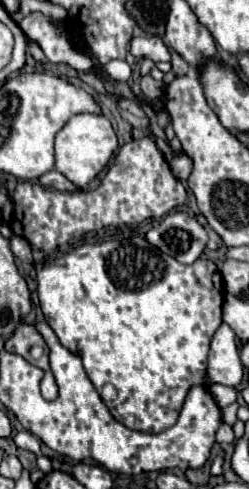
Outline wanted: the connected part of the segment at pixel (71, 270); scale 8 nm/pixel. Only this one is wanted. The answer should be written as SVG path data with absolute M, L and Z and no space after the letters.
M133 236L129 240L123 242L103 242L103 244L93 244L93 246L81 246L77 250L73 250L71 254L65 256L63 264L57 262L43 262L43 264L35 264L37 268L37 294L39 294L39 304L41 310L45 314L47 324L53 328L53 332L57 334L61 346L65 346L69 352L73 352L75 356L81 358L83 368L87 372L87 376L91 378L93 386L101 392L101 388L105 384L113 384L117 390L117 398L111 402L105 402L109 412L113 414L113 418L121 424L125 424L131 430L141 430L141 432L163 432L167 428L171 428L179 416L181 404L189 392L191 386L195 384L203 384L205 382L205 366L207 366L207 354L209 354L209 344L213 334L217 332L217 328L221 326L221 306L223 306L223 298L225 298L225 288L223 288L223 278L217 270L217 266L211 260L195 260L193 264L181 264L177 262L173 256L163 254L159 248L151 246L143 236Z

